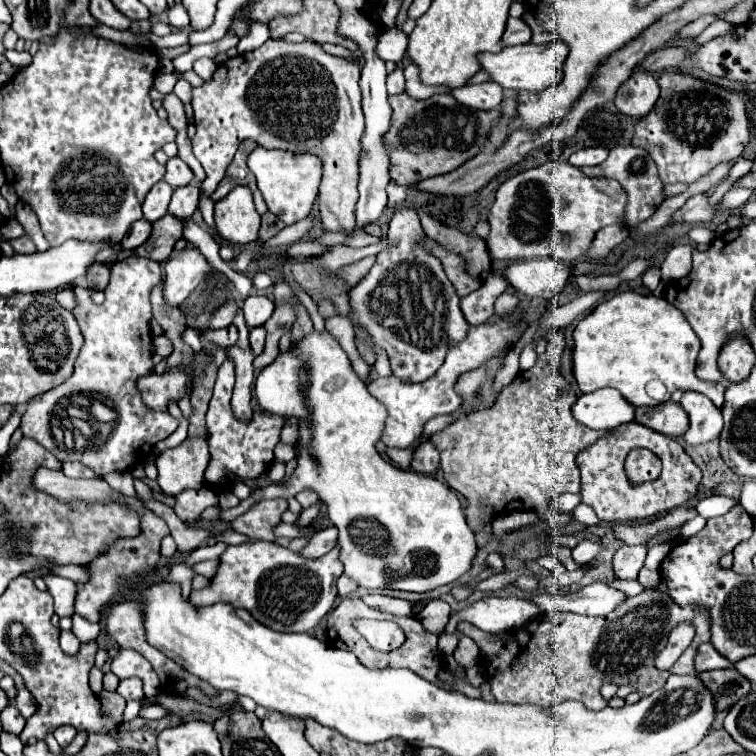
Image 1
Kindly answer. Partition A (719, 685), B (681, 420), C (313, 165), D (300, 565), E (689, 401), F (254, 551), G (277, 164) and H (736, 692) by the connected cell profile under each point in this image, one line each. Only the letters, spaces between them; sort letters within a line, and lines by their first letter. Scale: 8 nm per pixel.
A H
B
C G
D F
E

